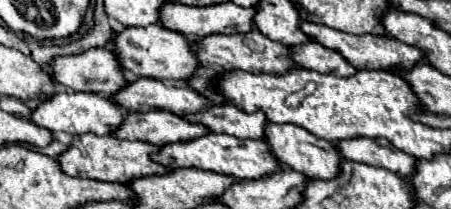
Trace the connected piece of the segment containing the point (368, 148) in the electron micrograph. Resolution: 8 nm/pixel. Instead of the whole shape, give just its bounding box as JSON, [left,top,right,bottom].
[336,137,414,177]

